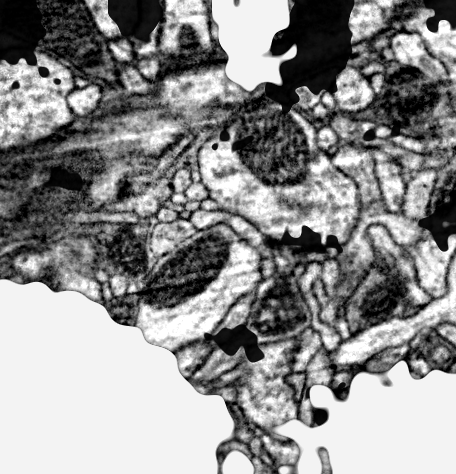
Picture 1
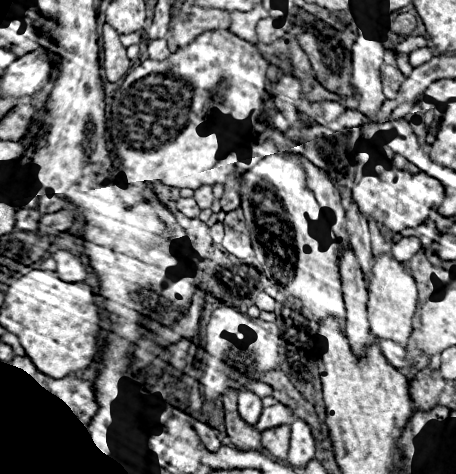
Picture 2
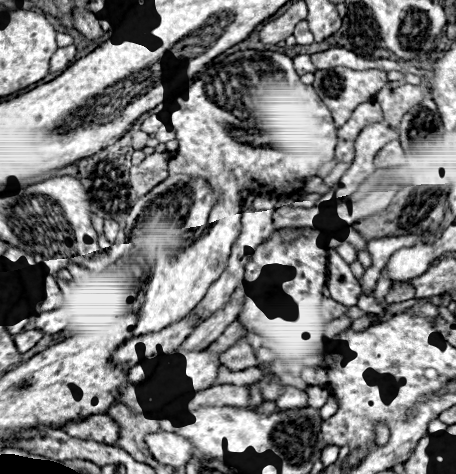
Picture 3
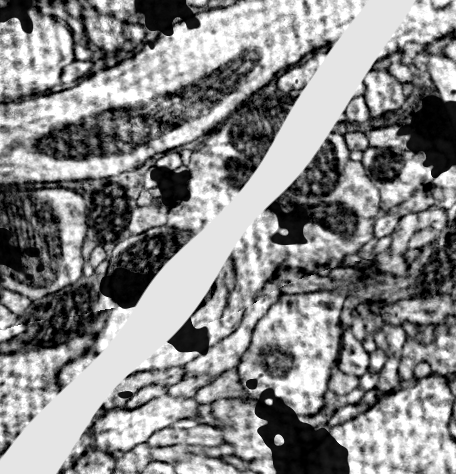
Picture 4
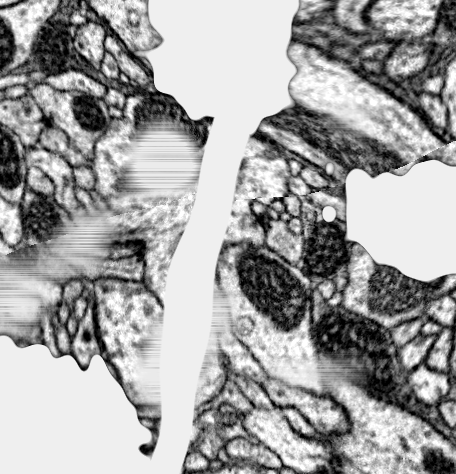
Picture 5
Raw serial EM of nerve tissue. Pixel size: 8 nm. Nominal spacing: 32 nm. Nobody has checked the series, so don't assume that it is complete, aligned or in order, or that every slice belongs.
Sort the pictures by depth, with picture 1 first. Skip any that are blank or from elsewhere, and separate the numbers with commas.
1, 2, 3, 5, 4

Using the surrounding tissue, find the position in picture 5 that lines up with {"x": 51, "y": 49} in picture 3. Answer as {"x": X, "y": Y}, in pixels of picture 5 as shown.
{"x": 448, "y": 98}

